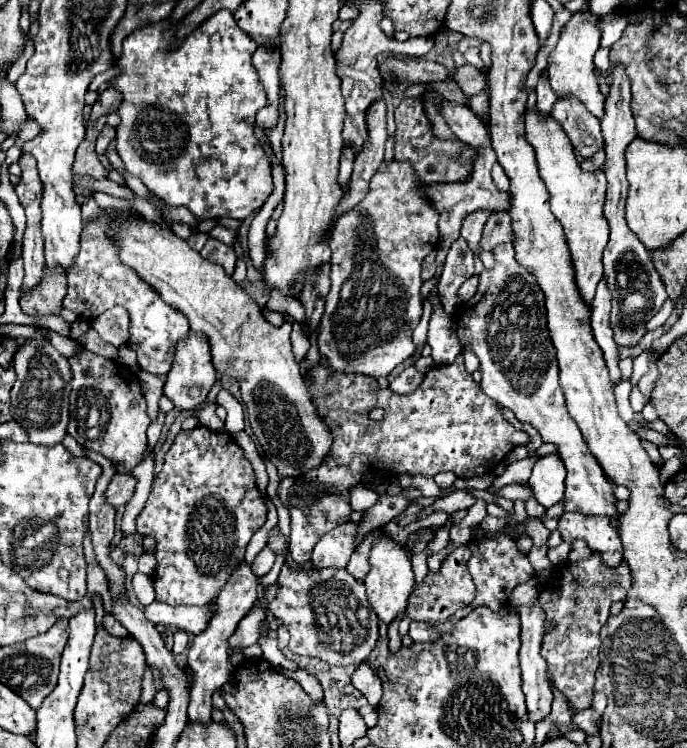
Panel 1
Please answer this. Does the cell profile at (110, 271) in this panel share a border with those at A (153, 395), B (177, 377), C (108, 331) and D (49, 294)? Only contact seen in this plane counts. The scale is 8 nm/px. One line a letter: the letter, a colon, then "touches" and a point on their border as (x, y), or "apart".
A: touches (152, 373)
B: touches (175, 353)
C: touches (126, 311)
D: touches (66, 288)

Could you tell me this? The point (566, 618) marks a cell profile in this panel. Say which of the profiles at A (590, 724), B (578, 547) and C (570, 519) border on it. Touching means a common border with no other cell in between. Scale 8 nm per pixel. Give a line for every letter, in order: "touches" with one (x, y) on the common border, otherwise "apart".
A: touches (581, 710)
B: touches (580, 558)
C: touches (604, 562)

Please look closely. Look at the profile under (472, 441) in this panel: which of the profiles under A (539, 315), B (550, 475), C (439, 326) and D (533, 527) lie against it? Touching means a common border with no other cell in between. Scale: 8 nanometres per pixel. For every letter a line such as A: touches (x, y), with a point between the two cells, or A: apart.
A: touches (488, 395)
B: apart
C: touches (448, 363)
D: apart

